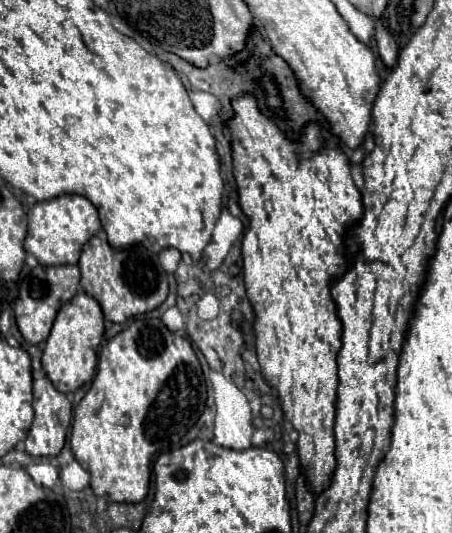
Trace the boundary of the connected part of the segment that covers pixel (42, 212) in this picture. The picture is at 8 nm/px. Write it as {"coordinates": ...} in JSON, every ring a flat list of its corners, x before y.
{"coordinates":[[61,195,49,201,39,201,29,209,29,233,25,237,25,251,35,255,41,265,75,265,79,261,85,241,101,229,95,205,83,195]]}

